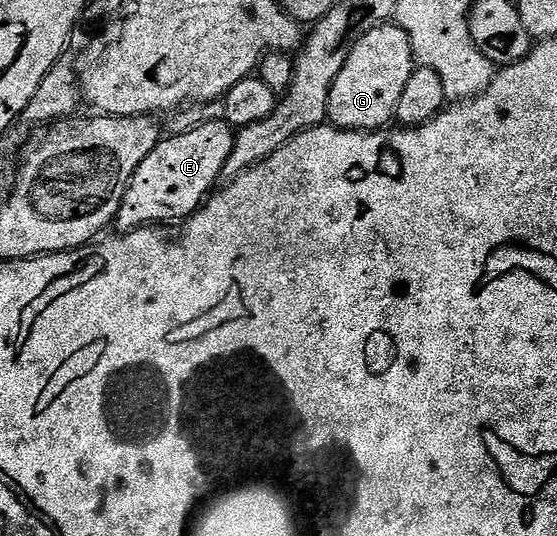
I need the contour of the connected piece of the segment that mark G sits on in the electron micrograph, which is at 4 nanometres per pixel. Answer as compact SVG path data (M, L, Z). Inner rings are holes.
M383 24L372 28L355 42L350 50L328 100L326 113L329 125L340 130L381 130L395 121L400 96L407 87L409 77L416 69L412 44L406 33L396 24Z

